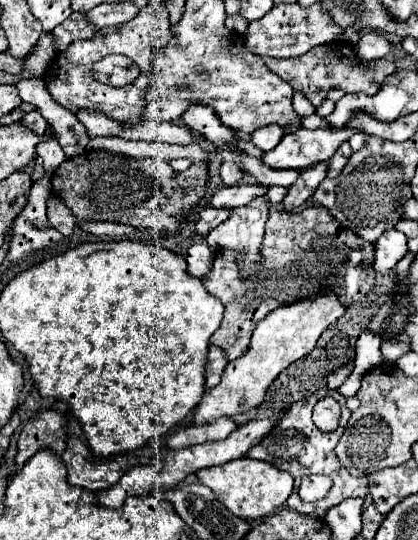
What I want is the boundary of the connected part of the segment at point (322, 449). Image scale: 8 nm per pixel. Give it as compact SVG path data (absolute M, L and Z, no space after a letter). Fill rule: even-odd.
M322 389L318 391L316 395L312 395L310 399L304 399L304 401L298 401L294 403L288 413L284 415L282 421L278 421L276 429L264 437L262 443L258 443L254 449L250 449L250 455L252 459L260 459L260 461L268 461L272 463L274 467L282 469L282 471L288 471L292 477L294 477L294 491L290 495L290 499L286 501L286 505L292 509L292 511L298 511L298 513L304 513L304 515L310 515L314 509L330 509L334 505L338 505L340 501L344 499L350 499L350 497L366 497L368 495L368 475L360 475L360 477L352 477L338 461L336 453L334 453L334 447L336 443L340 441L344 429L340 425L338 433L330 433L330 437L322 437L322 433L318 433L316 425L312 423L312 407L316 405L318 399L330 395L328 389ZM310 473L324 473L324 475L330 475L332 481L334 481L334 487L330 489L328 497L318 501L318 503L304 503L300 501L298 493L296 493L296 487L300 485L300 479L304 475L310 475Z

